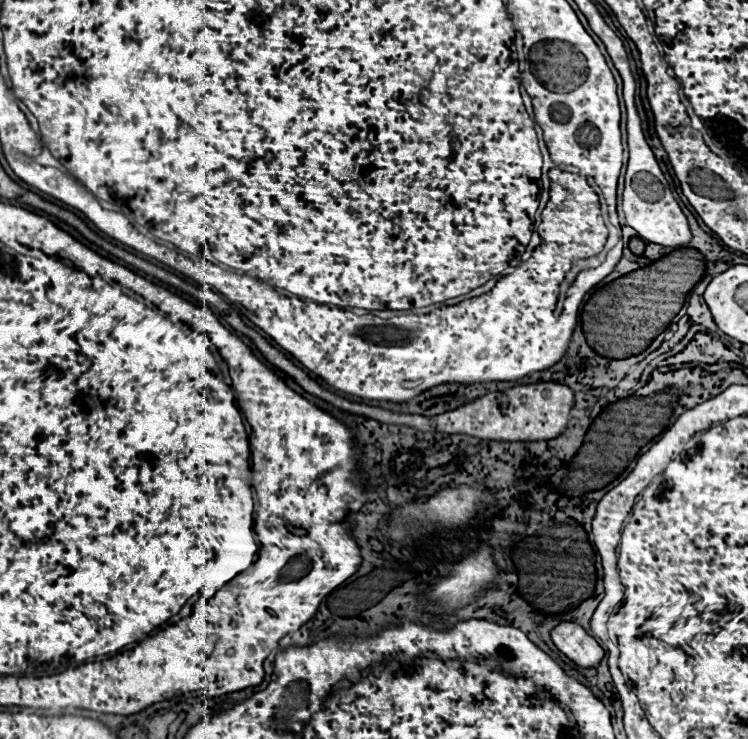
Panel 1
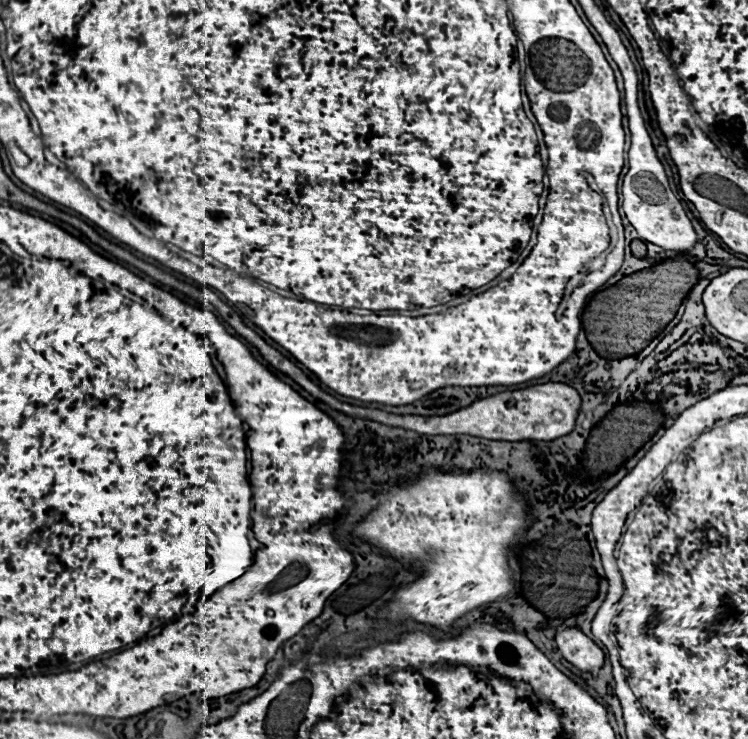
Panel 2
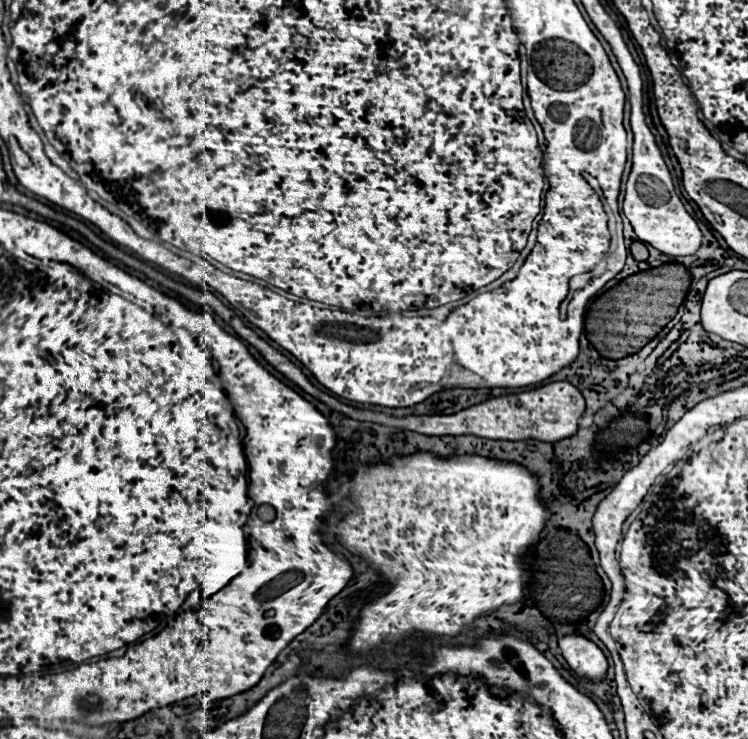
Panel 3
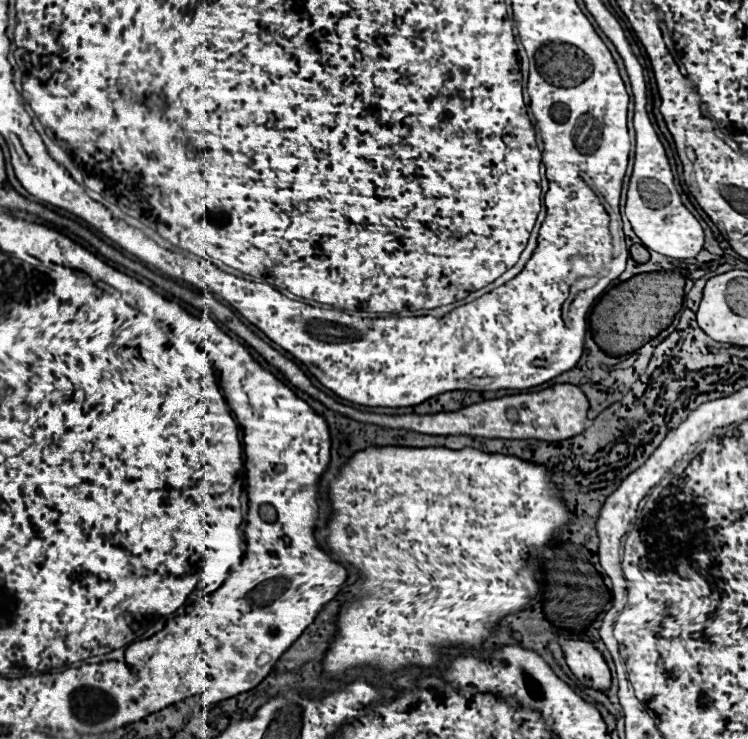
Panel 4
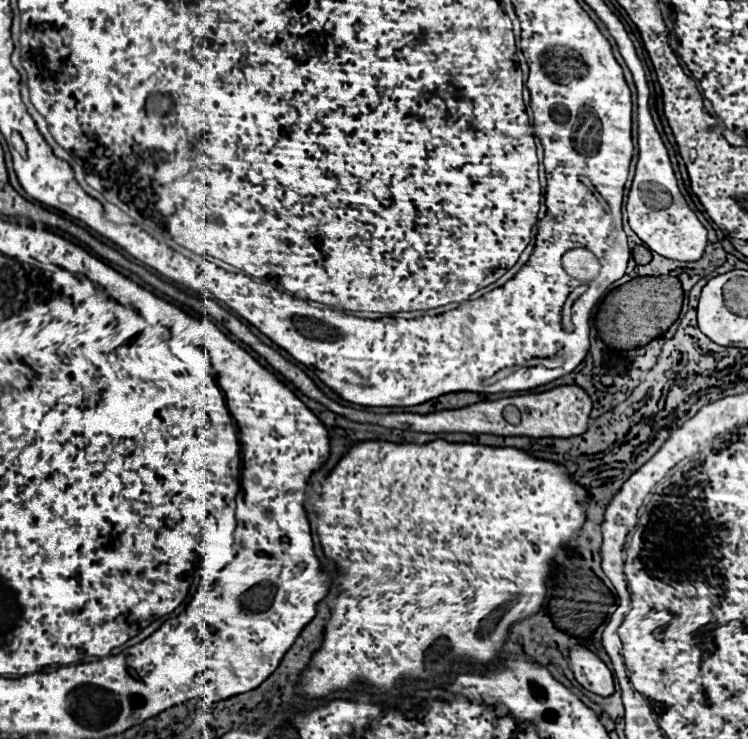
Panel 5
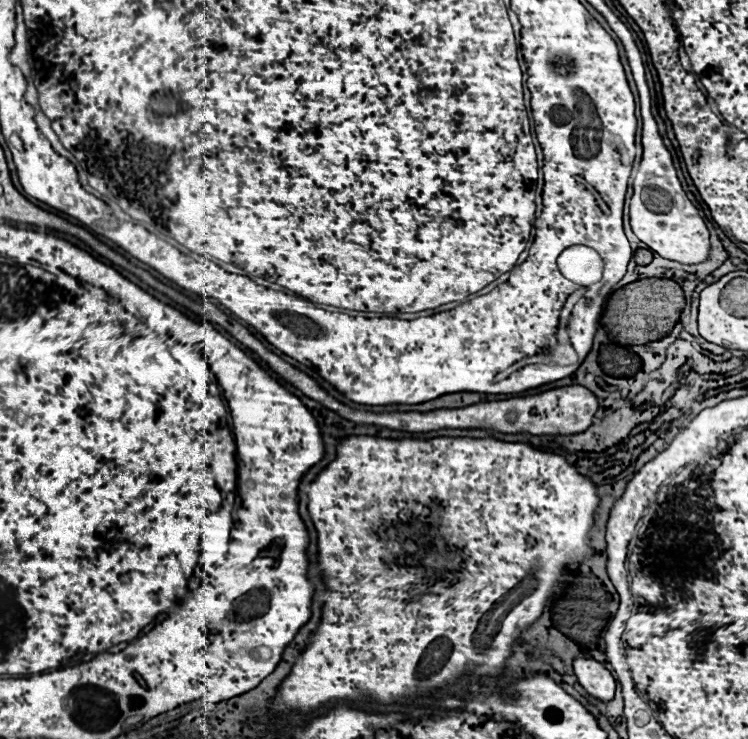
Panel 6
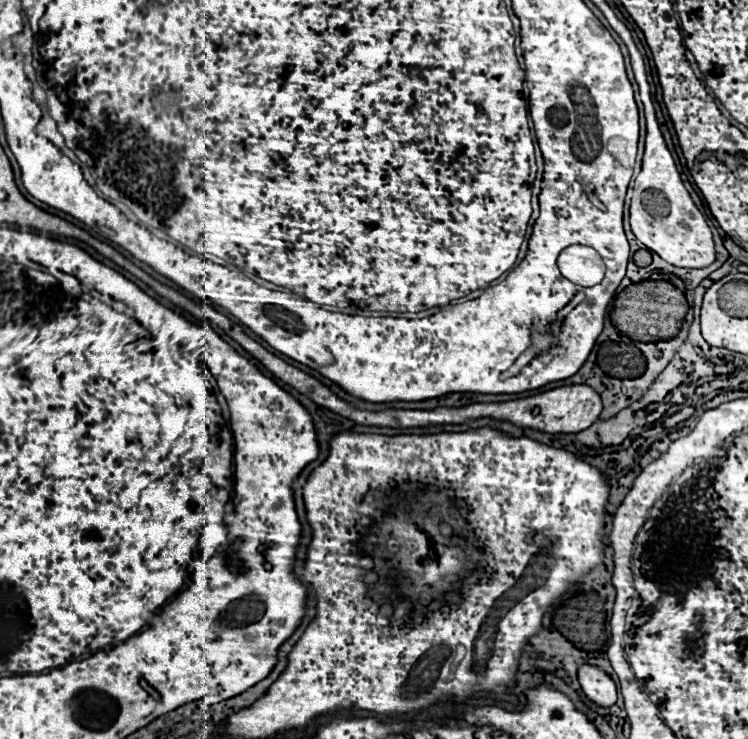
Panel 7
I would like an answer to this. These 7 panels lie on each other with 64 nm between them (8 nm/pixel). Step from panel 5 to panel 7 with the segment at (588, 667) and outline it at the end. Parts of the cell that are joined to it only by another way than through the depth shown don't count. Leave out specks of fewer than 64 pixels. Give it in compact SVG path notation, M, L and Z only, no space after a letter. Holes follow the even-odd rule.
M584 664L578 668L578 682L584 690L584 694L598 706L612 706L616 704L616 684L614 680L600 670L598 666Z

